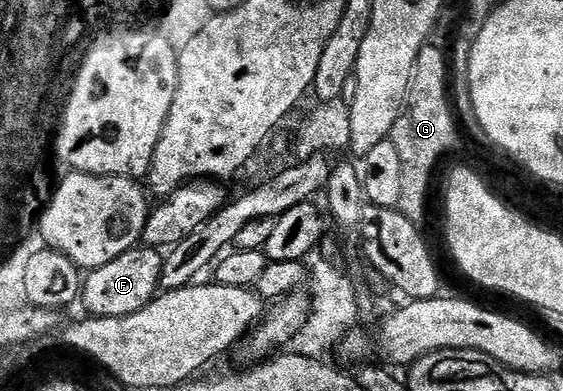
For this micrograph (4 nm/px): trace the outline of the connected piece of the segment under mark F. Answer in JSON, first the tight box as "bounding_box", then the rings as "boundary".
{"bounding_box":[80,243,165,317],"boundary":[[[141,243],[132,249],[123,251],[123,255],[109,257],[103,267],[90,269],[81,282],[80,304],[85,304],[85,313],[90,317],[126,317],[135,315],[147,307],[158,296],[161,289],[161,276],[165,262],[162,250],[151,249]]]}

